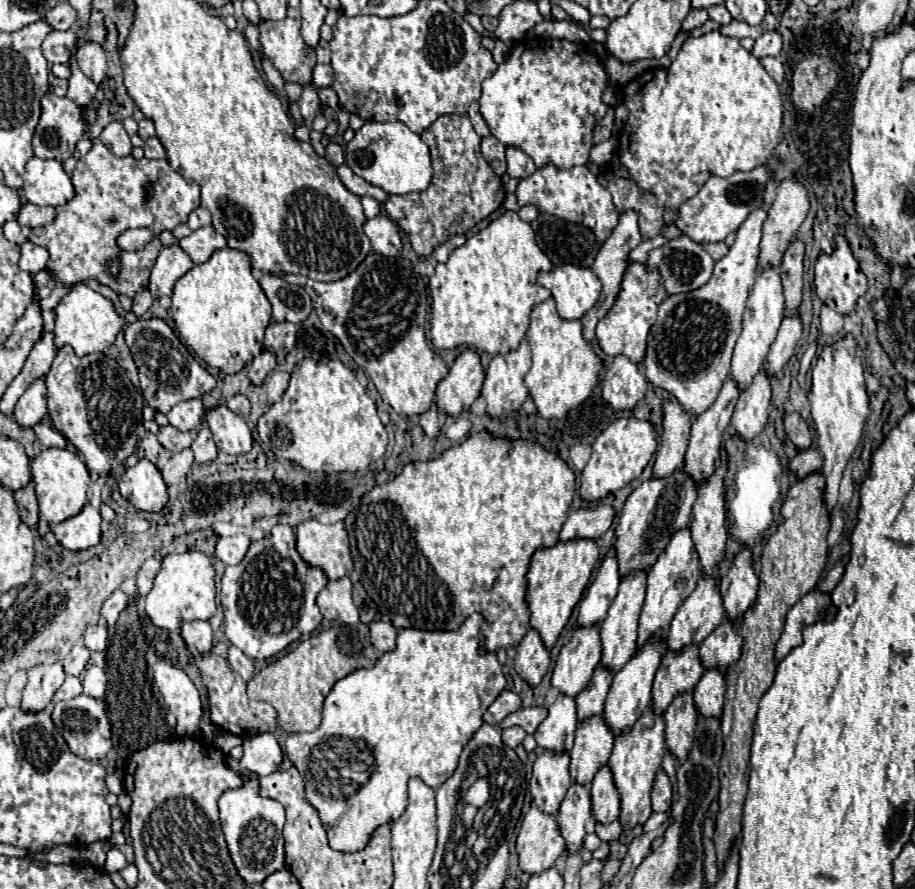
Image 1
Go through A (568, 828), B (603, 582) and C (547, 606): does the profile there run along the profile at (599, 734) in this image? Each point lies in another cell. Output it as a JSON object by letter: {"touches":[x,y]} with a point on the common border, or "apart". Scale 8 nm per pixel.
{"A":{"touches":[580,783]},"B":"apart","C":"apart"}

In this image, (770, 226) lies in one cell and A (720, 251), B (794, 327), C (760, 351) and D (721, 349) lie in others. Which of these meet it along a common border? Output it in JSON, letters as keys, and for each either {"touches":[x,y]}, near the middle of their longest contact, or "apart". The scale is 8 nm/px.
{"A":"apart","B":"apart","C":{"touches":[769,265]},"D":{"touches":[761,240]}}

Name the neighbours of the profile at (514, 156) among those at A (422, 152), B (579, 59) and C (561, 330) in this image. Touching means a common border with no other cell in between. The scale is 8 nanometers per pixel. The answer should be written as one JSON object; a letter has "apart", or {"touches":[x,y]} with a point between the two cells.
{"A":"apart","B":{"touches":[523,153]},"C":"apart"}

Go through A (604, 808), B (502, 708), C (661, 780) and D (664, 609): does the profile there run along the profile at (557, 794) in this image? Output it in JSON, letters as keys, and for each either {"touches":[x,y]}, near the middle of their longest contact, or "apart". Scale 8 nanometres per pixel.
{"A":"apart","B":"apart","C":"apart","D":"apart"}

